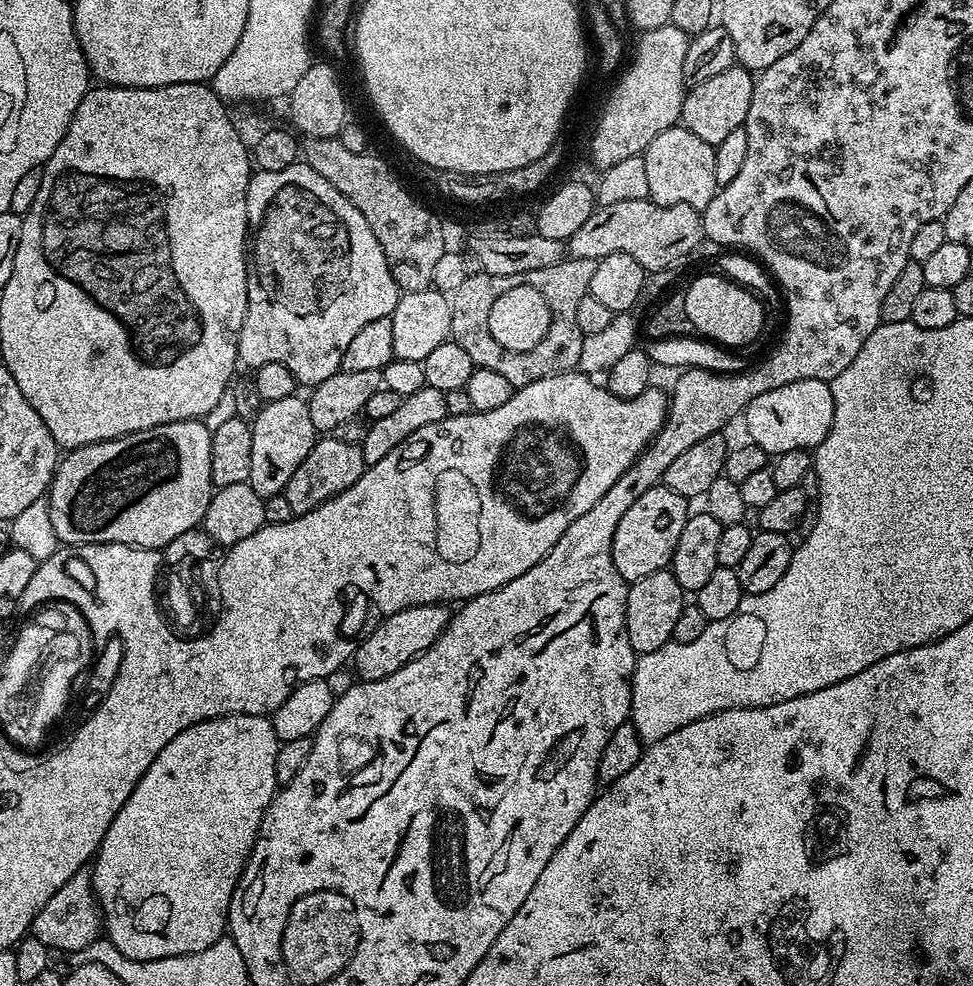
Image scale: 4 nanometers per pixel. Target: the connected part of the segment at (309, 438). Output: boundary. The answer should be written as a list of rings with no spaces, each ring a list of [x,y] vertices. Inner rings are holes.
[[[293,394],[278,398],[278,402],[267,402],[261,407],[255,420],[251,421],[250,438],[250,474],[249,486],[262,497],[281,495],[294,475],[294,470],[302,466],[302,458],[310,454],[315,446],[318,433],[314,422],[310,422],[310,410],[307,399]]]

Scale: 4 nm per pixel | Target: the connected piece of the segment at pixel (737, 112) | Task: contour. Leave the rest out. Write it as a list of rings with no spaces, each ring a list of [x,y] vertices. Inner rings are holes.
[[[733,66],[706,78],[706,82],[691,85],[684,93],[684,105],[680,119],[683,127],[689,128],[702,142],[715,146],[727,138],[732,131],[743,128],[746,114],[750,110],[750,98],[754,94],[756,81],[747,68]]]

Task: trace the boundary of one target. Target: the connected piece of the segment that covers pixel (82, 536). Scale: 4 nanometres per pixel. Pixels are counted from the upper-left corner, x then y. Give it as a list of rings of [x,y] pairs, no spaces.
[[[203,419],[183,420],[182,422],[166,422],[162,426],[150,426],[150,430],[138,430],[134,434],[126,434],[122,438],[114,438],[106,442],[94,442],[90,446],[82,446],[81,448],[73,448],[67,453],[68,456],[59,461],[56,466],[56,472],[52,475],[51,485],[46,493],[46,503],[48,505],[48,513],[50,514],[50,522],[54,526],[54,534],[57,541],[64,546],[75,546],[77,544],[133,544],[136,548],[154,548],[162,550],[171,542],[172,539],[178,538],[178,534],[186,534],[186,530],[201,527],[204,523],[204,515],[206,514],[206,506],[210,506],[210,498],[214,491],[214,485],[210,478],[210,442],[212,441],[212,430],[208,429]]]

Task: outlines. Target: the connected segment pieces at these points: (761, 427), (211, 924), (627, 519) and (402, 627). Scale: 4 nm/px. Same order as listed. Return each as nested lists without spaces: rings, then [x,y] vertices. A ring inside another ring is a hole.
[[[806,378],[798,382],[786,382],[786,386],[778,386],[774,390],[766,390],[766,394],[758,394],[754,402],[745,406],[742,413],[744,428],[748,431],[747,439],[757,444],[761,450],[775,458],[786,454],[786,450],[814,450],[830,434],[830,426],[834,422],[834,394],[829,381],[818,378]]]
[[[234,714],[233,716],[216,716],[212,720],[203,720],[186,730],[182,730],[150,762],[146,774],[134,786],[130,798],[118,810],[114,822],[106,830],[99,850],[90,864],[90,879],[95,903],[102,917],[103,935],[122,950],[128,960],[153,960],[154,958],[170,958],[182,954],[194,954],[198,950],[206,950],[214,941],[225,935],[228,922],[228,907],[240,875],[244,873],[244,865],[248,863],[248,855],[252,853],[252,844],[256,841],[258,826],[262,822],[265,810],[270,806],[272,797],[278,791],[274,762],[278,758],[278,750],[282,741],[274,734],[274,726],[267,716],[251,716],[250,714]]]
[[[657,486],[646,490],[646,494],[642,494],[642,498],[622,514],[618,530],[614,530],[612,557],[614,566],[618,566],[618,574],[622,574],[624,580],[641,580],[646,578],[646,574],[663,572],[671,565],[674,546],[678,546],[682,526],[686,526],[690,515],[688,504],[689,501],[674,494],[674,490]]]
[[[419,604],[383,617],[365,635],[369,636],[361,644],[359,641],[355,645],[355,675],[360,680],[381,680],[394,674],[394,670],[406,666],[406,662],[410,662],[414,657],[421,656],[443,634],[449,619],[449,609],[442,604]]]

